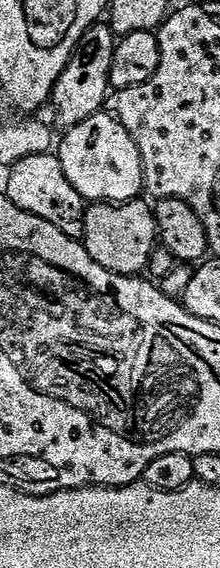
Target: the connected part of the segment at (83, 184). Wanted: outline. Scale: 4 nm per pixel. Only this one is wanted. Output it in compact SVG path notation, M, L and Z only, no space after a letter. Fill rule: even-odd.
M113 113L88 116L88 120L69 127L63 134L66 135L63 138L61 135L56 146L58 159L64 168L64 176L68 176L72 188L76 188L87 203L133 202L143 193L140 152Z

